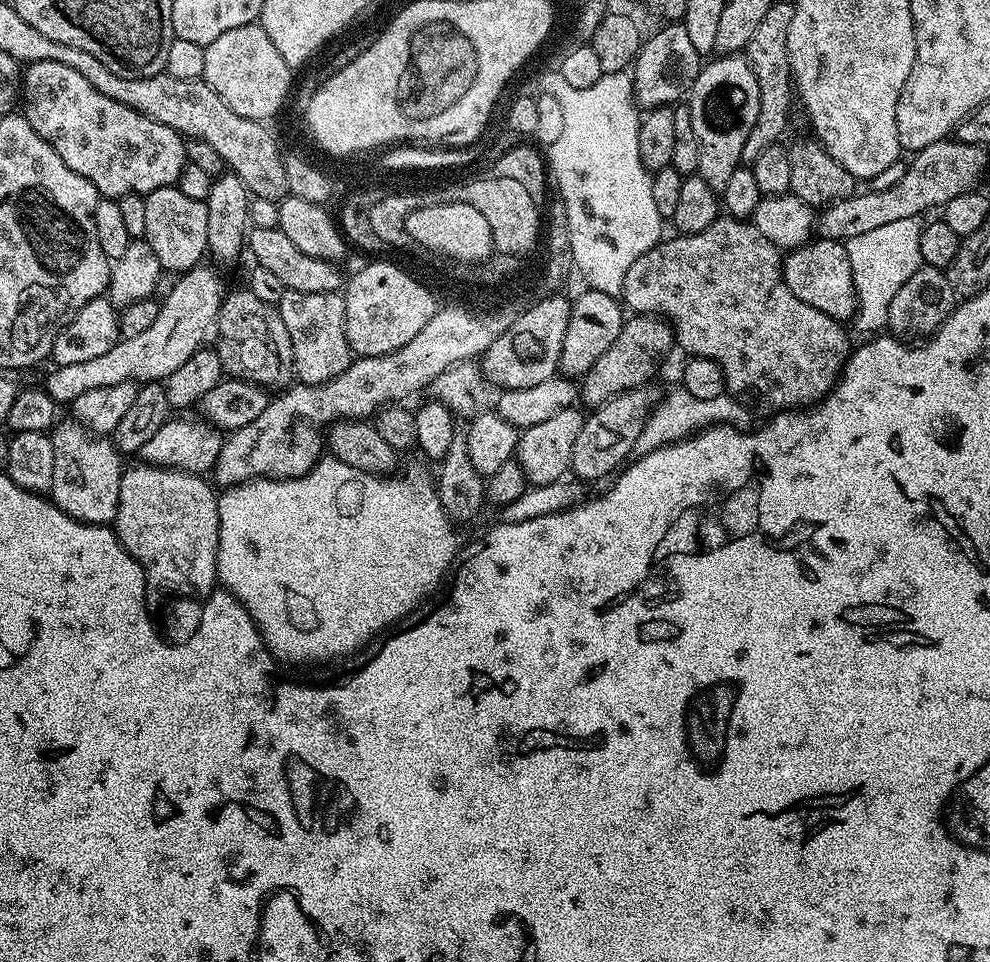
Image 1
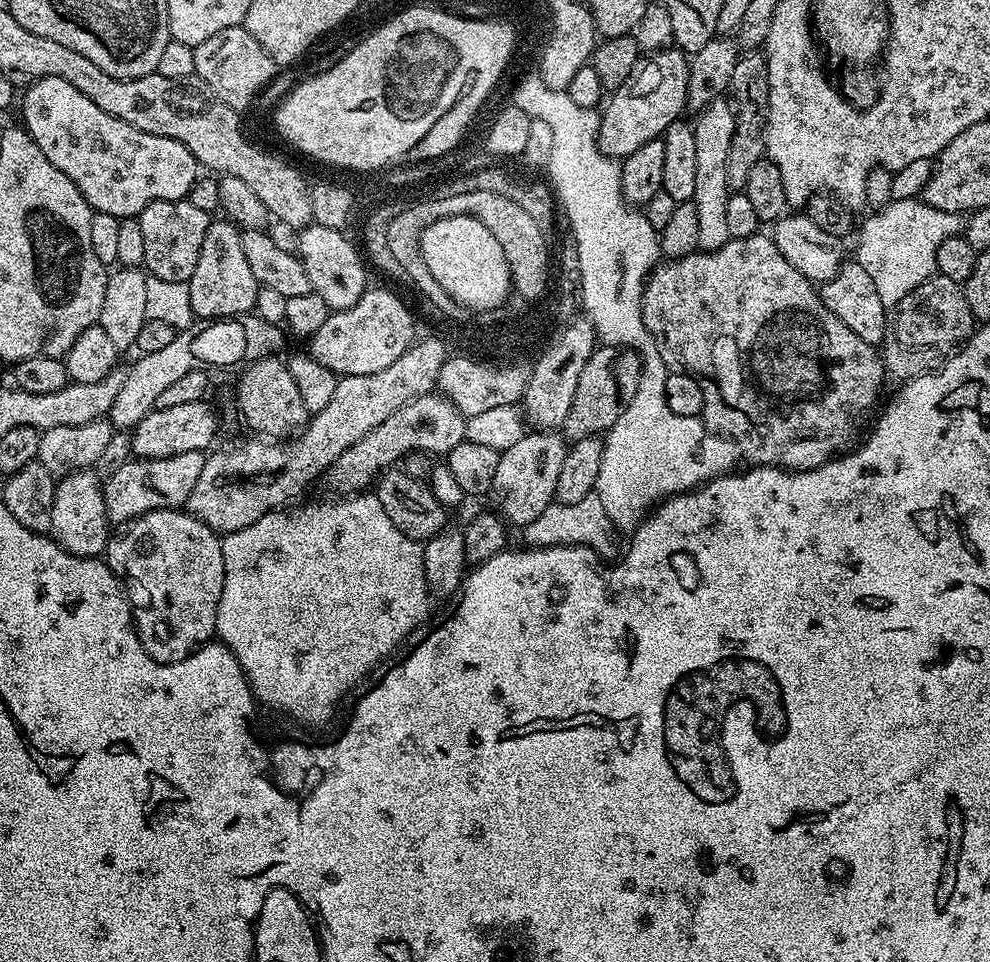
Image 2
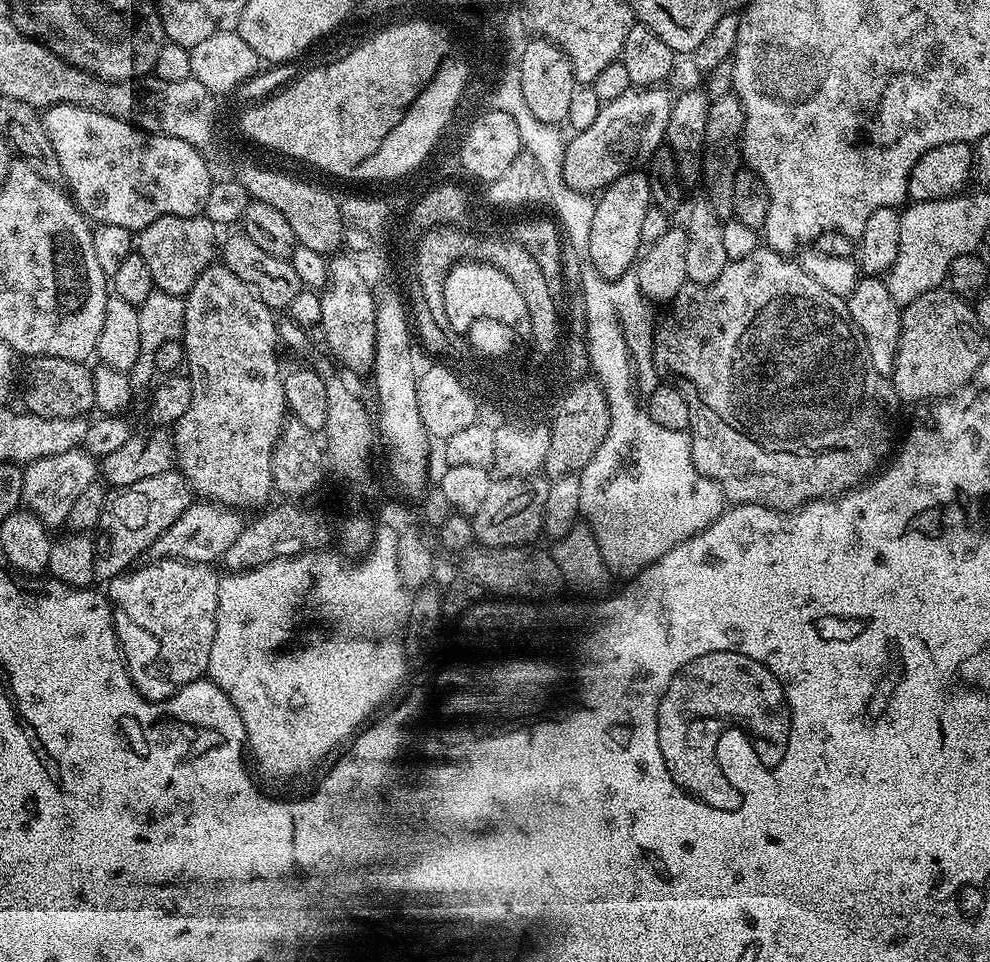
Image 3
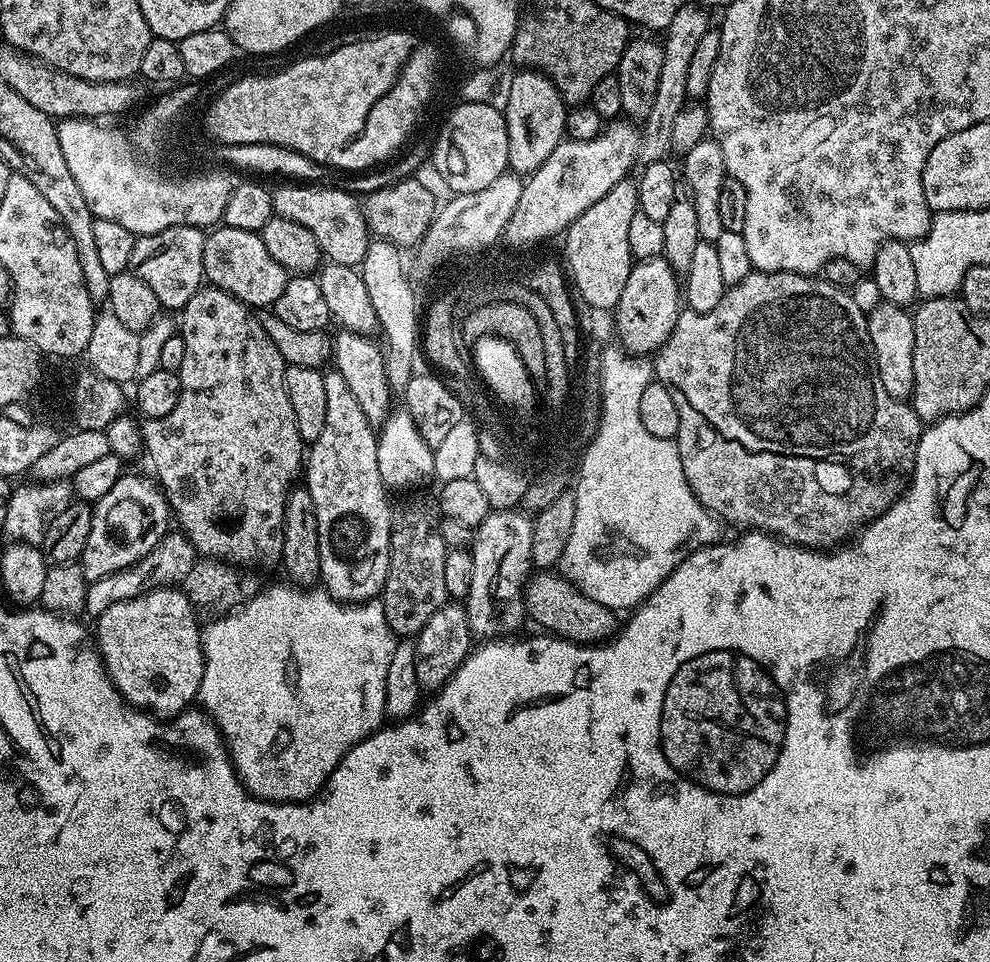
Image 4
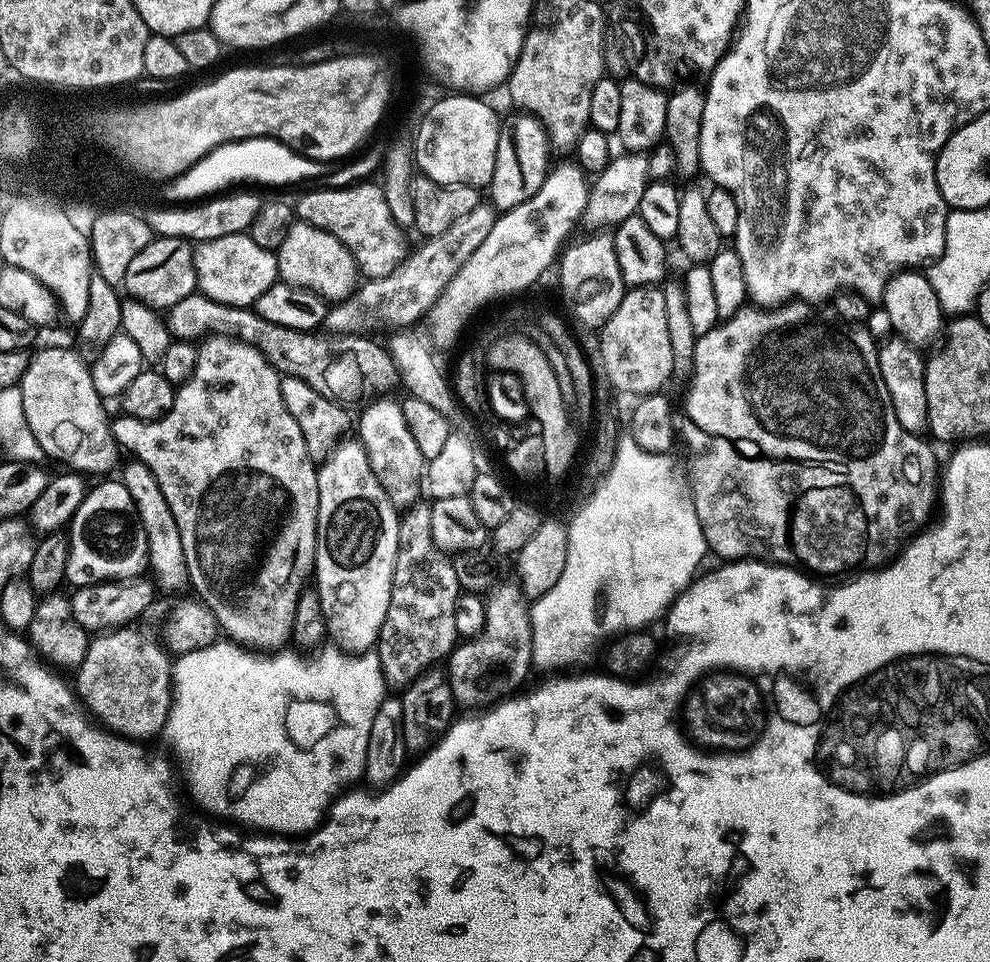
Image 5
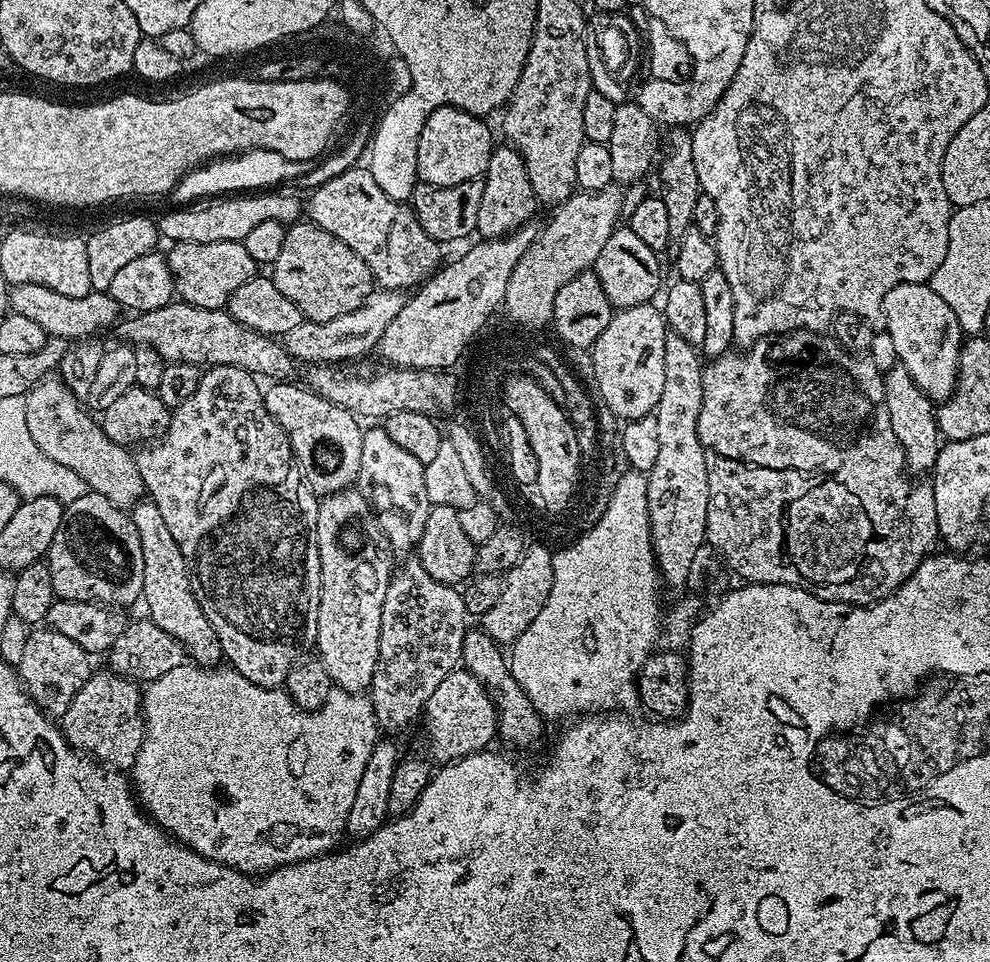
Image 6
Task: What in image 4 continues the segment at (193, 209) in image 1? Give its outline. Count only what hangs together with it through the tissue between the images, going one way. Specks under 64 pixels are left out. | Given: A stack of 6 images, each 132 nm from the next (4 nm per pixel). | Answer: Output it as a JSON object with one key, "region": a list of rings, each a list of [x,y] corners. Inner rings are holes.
{"region":[[[170,226],[170,230],[162,230],[158,234],[141,236],[134,242],[134,254],[130,271],[150,290],[154,290],[154,298],[158,298],[161,309],[179,310],[194,298],[194,294],[205,283],[204,278],[204,238],[203,228],[194,226]]]}

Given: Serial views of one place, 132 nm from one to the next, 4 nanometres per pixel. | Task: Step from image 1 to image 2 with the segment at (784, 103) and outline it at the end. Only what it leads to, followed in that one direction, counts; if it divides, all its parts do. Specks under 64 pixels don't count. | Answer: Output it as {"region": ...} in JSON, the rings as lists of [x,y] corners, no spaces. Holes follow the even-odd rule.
{"region":[[[759,51],[744,52],[734,66],[734,74],[728,83],[731,103],[736,110],[734,138],[730,138],[730,154],[726,157],[726,182],[729,189],[743,190],[746,174],[754,162],[765,159],[764,117],[768,115],[768,75],[764,57]]]}

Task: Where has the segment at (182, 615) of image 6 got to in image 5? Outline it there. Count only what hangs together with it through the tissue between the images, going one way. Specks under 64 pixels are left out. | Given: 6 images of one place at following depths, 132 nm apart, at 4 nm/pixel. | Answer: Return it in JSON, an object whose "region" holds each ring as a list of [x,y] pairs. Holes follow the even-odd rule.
{"region":[[[132,458],[127,462],[129,464],[124,469],[119,469],[121,472],[118,472],[118,476],[126,490],[130,490],[134,506],[138,506],[138,516],[142,518],[142,526],[146,530],[148,568],[151,575],[158,581],[161,589],[185,587],[188,584],[188,571],[186,553],[182,551],[182,537],[178,535],[178,522],[174,522],[174,514],[170,514],[170,506],[162,495],[154,474],[150,474],[150,470],[140,460]]]}

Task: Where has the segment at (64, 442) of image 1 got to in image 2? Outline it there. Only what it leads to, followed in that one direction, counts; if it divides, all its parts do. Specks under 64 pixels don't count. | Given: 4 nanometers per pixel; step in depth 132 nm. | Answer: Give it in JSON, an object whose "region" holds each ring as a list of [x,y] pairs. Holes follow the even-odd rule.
{"region":[[[77,470],[59,477],[56,497],[50,510],[50,535],[60,547],[82,558],[100,558],[105,555],[110,539],[110,521],[101,477],[92,470]]]}

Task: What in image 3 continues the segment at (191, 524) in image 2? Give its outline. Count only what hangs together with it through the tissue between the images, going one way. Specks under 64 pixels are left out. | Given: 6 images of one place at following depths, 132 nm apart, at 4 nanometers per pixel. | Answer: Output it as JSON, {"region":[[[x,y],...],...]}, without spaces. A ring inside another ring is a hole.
{"region":[[[157,559],[135,569],[131,574],[120,574],[107,581],[108,611],[114,617],[114,632],[133,677],[173,676],[176,682],[187,682],[201,677],[208,666],[212,637],[212,615],[217,589],[217,585],[212,584],[212,579],[213,573],[203,563]]]}

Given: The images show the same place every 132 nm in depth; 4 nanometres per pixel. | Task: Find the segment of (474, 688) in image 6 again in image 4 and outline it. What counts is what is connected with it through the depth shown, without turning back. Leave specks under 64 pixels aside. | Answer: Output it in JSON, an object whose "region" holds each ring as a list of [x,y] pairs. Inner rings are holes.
{"region":[[[501,508],[489,511],[487,518],[474,530],[470,553],[473,560],[471,583],[466,599],[468,625],[476,638],[508,638],[526,624],[524,611],[524,586],[533,575],[532,562],[532,522],[533,517],[523,510]]]}

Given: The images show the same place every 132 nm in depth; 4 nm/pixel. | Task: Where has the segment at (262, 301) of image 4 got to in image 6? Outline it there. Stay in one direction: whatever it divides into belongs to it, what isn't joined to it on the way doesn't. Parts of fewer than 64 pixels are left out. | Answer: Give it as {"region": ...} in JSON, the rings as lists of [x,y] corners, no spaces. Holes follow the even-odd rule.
{"region":[[[239,240],[230,242],[182,242],[167,249],[170,274],[176,283],[176,296],[185,304],[203,308],[224,308],[242,282],[257,275],[258,265]]]}

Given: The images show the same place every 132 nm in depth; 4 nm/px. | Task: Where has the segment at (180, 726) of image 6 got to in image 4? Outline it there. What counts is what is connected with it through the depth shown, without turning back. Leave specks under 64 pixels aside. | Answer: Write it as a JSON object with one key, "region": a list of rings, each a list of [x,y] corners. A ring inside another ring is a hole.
{"region":[[[291,583],[276,584],[265,592],[257,591],[249,600],[238,608],[221,615],[212,625],[202,632],[204,646],[204,669],[200,683],[198,704],[207,715],[211,716],[224,737],[228,755],[232,758],[232,767],[236,770],[244,789],[257,800],[271,800],[278,804],[307,802],[324,787],[328,776],[339,766],[341,760],[358,742],[371,736],[385,723],[384,703],[386,702],[386,674],[390,671],[390,658],[394,654],[398,640],[386,622],[386,614],[379,599],[366,604],[344,604],[316,586],[311,590],[297,588]]]}

